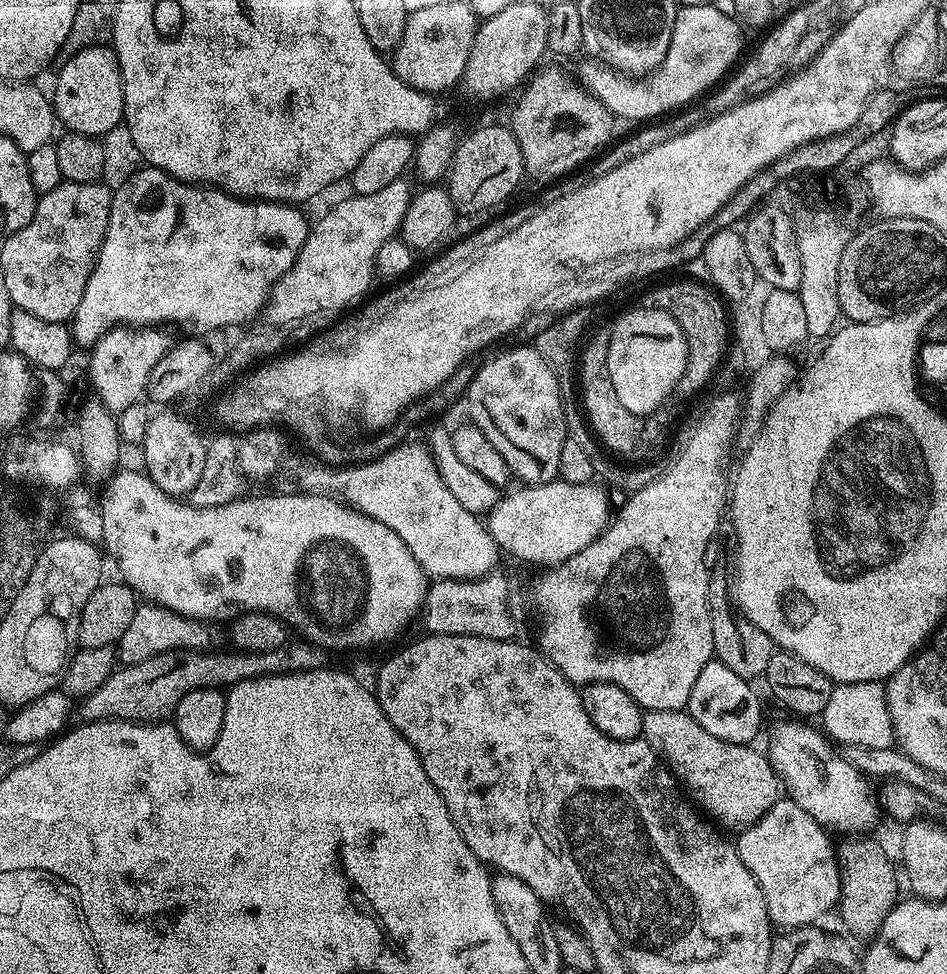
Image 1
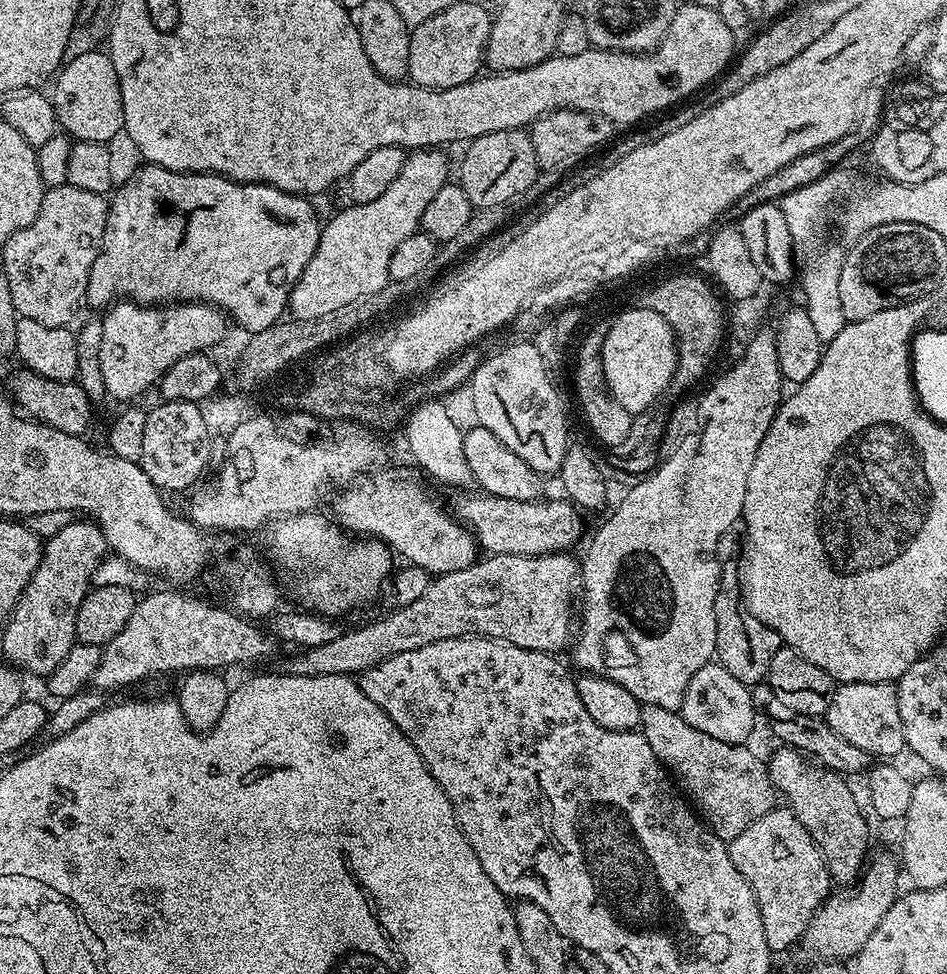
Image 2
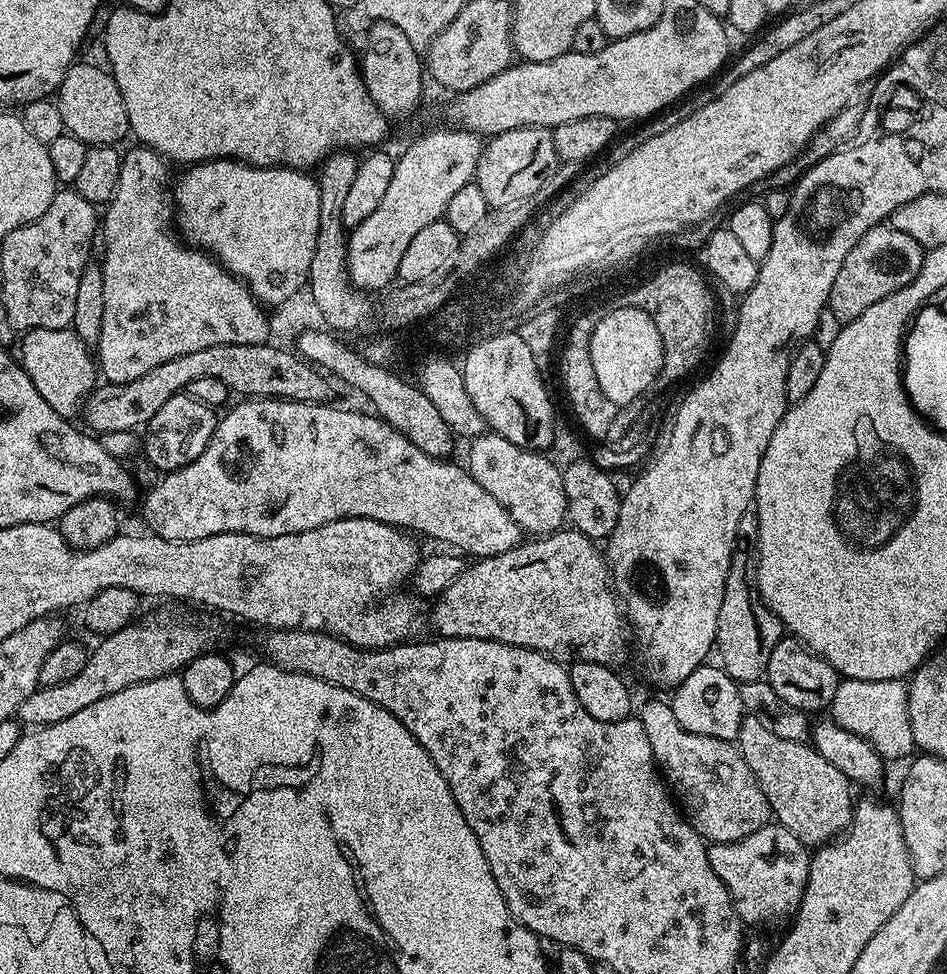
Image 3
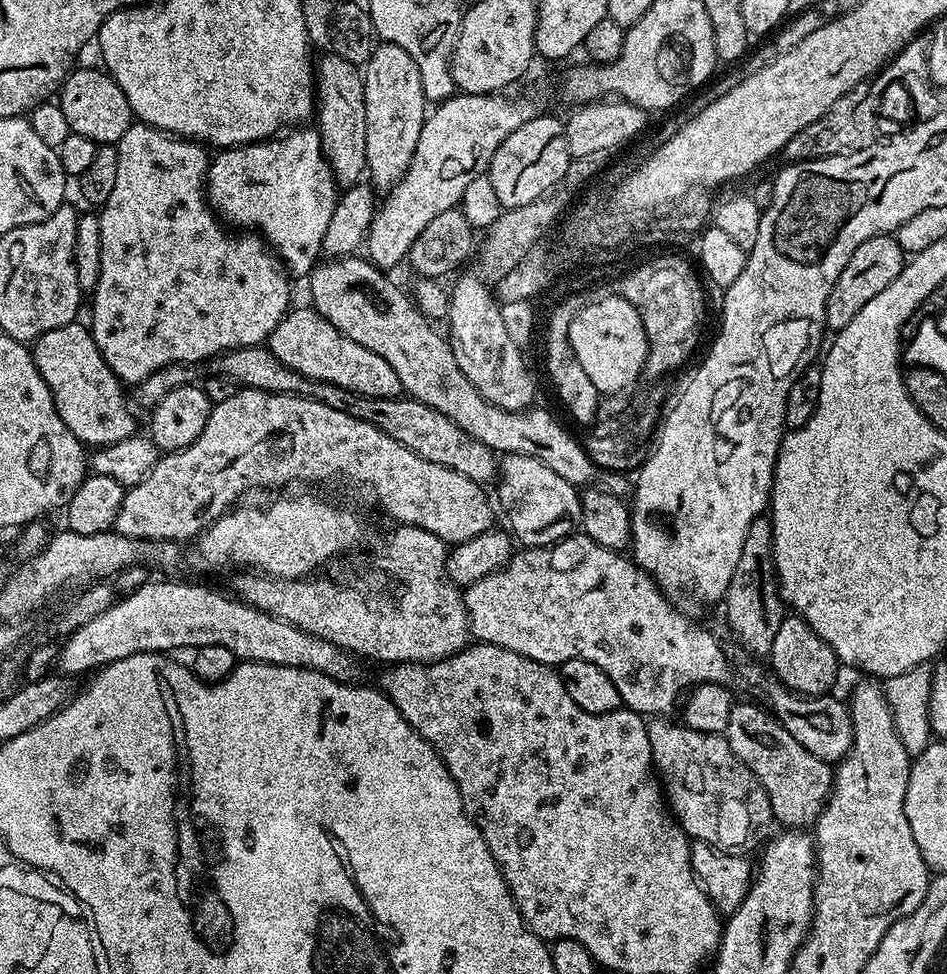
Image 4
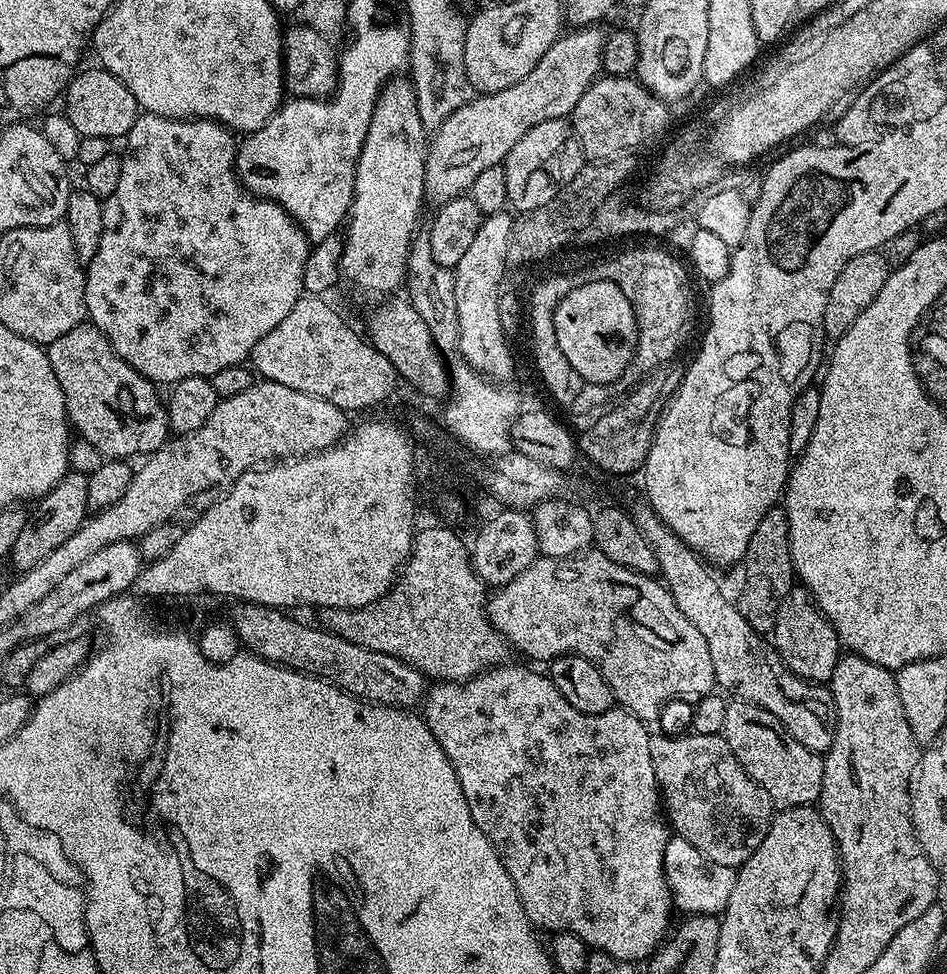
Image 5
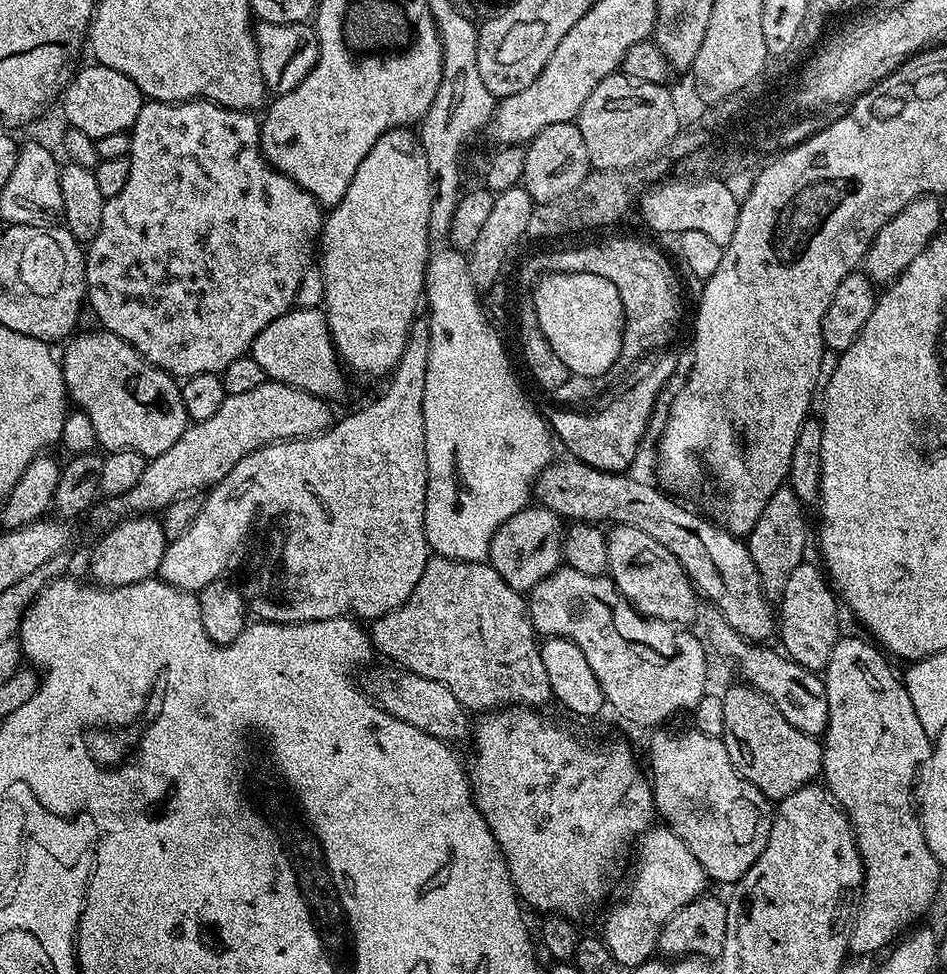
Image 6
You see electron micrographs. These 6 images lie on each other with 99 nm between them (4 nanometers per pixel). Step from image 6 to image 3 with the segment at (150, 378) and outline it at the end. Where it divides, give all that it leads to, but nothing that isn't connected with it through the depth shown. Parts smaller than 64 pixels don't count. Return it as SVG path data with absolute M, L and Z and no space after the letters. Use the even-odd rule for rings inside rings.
M71 327L30 330L23 333L19 340L18 362L26 370L30 382L34 382L34 390L38 390L38 394L42 394L42 398L46 398L60 416L75 417L75 412L77 415L81 411L84 397L98 384L98 364L90 348Z

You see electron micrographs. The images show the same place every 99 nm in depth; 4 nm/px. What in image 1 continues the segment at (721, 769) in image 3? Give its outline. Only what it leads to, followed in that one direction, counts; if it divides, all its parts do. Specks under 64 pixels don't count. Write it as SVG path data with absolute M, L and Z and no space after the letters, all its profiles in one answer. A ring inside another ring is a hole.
M687 710L645 711L642 718L642 738L683 785L687 795L721 829L746 829L758 823L770 810L770 806L781 799L780 777L761 749L759 752L756 746L714 738L710 730L702 730L702 726L698 726L696 719Z

